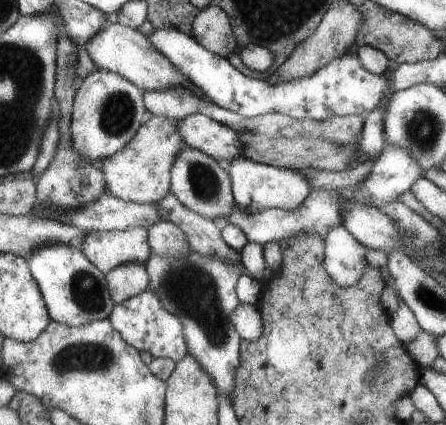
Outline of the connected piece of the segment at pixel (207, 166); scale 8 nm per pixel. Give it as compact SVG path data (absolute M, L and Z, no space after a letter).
M188 146L184 147L174 159L171 192L190 210L214 222L230 216L235 207L230 175L220 167L214 157Z

